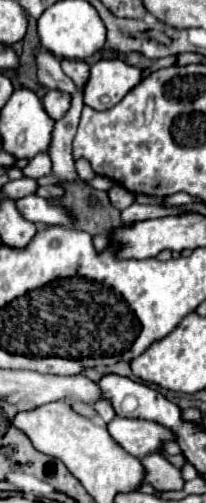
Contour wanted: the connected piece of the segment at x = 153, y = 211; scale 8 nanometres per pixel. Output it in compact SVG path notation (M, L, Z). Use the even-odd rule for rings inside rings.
M132 204L128 208L124 208L120 212L120 218L122 218L122 226L132 226L136 222L142 222L142 220L152 220L152 218L162 218L162 216L168 216L168 214L180 214L182 210L180 208L166 208L166 206L144 206L144 204Z

